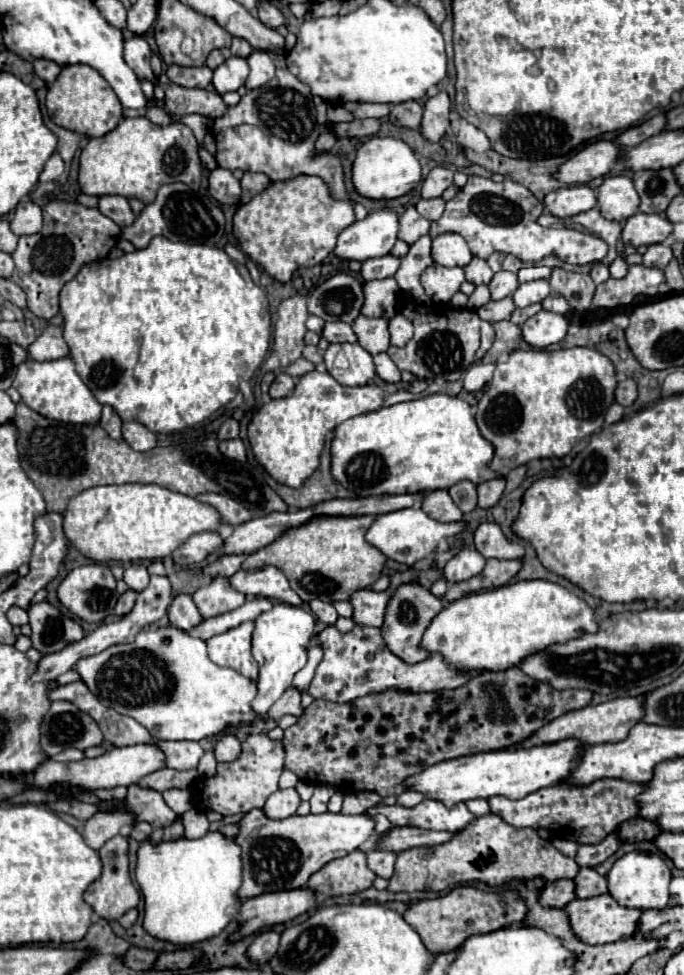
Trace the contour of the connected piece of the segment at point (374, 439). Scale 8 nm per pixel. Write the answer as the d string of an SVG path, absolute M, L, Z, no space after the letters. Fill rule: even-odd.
M443 393L395 403L357 415L333 429L331 475L355 497L449 489L469 479L475 485L497 477L489 469L493 445L481 437L469 403Z

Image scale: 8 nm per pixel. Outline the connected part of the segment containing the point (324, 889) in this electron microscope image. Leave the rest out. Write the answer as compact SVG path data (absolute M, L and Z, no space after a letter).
M353 851L341 859L327 863L307 883L307 889L323 897L341 897L365 891L373 885L375 873L367 867L367 855Z

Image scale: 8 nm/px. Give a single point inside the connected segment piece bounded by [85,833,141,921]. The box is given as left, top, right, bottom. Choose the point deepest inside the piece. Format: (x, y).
(112, 895)

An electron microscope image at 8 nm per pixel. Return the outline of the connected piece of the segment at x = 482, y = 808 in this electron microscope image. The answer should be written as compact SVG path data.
M473 799L467 803L467 809L475 815L475 817L481 817L481 815L487 815L491 809L489 809L489 803L483 801L483 799Z

